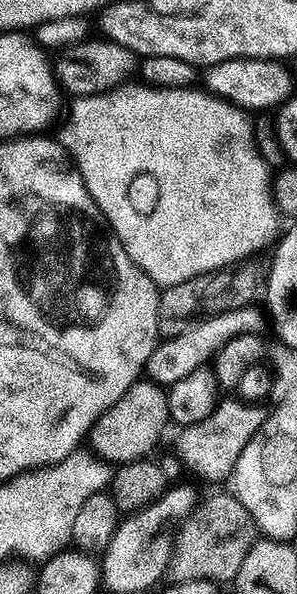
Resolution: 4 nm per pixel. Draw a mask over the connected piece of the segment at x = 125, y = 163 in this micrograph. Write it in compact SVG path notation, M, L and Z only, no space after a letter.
M144 84L133 85L116 86L105 94L73 98L65 123L62 124L61 131L55 134L56 141L60 142L77 171L81 173L87 192L91 192L91 200L95 200L101 214L113 229L113 235L119 240L119 244L123 244L127 256L131 256L134 264L161 288L183 284L183 280L191 280L200 274L252 259L256 255L253 254L256 250L263 249L269 241L272 243L279 234L279 229L277 230L279 215L277 205L273 202L271 168L257 151L253 135L253 118L246 111L222 101L221 98L214 98L212 94L199 88L160 90Z

